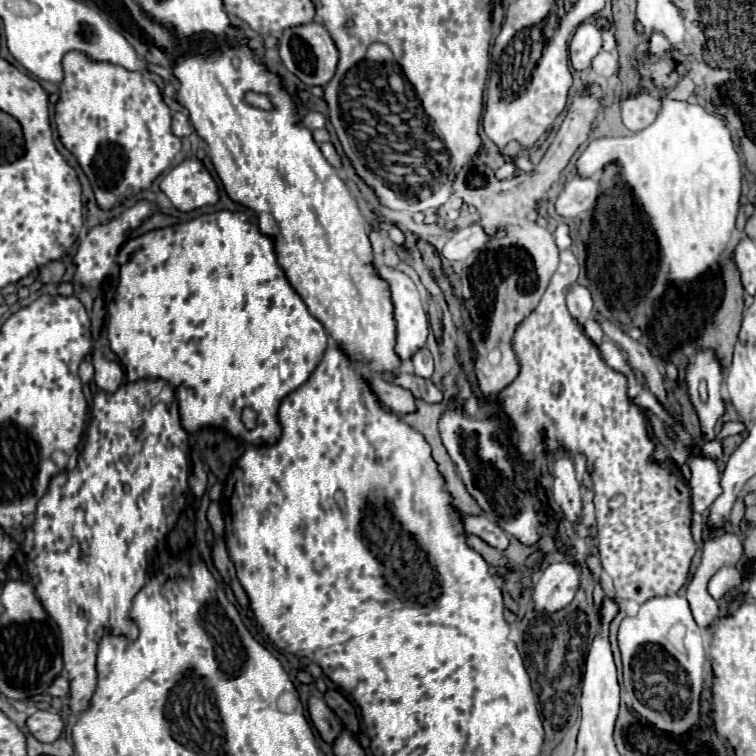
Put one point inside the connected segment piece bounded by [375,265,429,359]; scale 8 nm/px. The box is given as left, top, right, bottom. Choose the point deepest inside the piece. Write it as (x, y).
(412, 326)

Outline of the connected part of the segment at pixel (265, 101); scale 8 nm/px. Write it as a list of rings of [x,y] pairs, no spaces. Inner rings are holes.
[[[247,91],[247,93],[245,93],[245,101],[247,101],[249,105],[253,105],[253,107],[259,107],[259,109],[273,109],[271,99],[269,99],[267,95],[263,95],[263,93]]]

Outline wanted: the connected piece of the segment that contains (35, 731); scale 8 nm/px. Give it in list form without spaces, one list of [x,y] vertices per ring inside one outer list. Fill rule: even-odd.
[[[35,711],[27,719],[29,733],[41,743],[53,743],[63,733],[63,721],[53,711]]]

